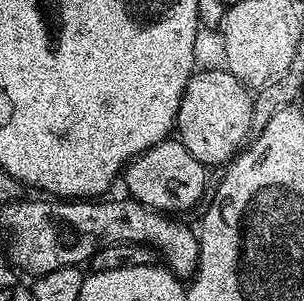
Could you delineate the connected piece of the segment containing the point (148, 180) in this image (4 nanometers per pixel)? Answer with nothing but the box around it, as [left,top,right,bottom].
[122,137,207,213]

